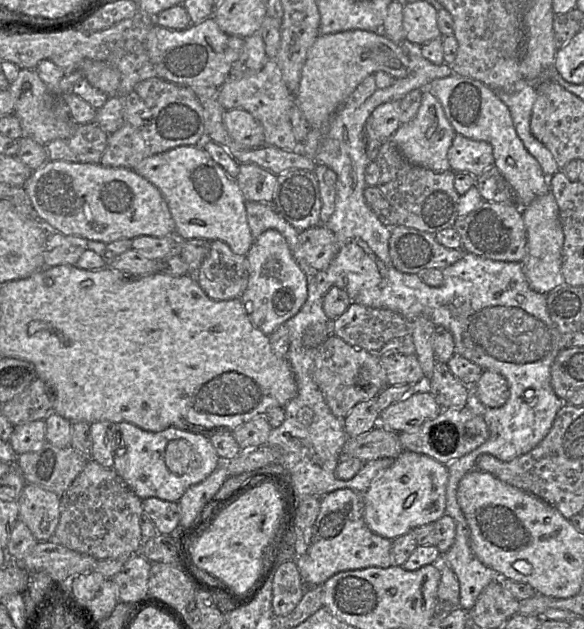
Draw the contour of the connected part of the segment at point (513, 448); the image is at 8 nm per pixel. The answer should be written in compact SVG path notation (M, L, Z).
M407 39L403 40L400 45L409 58L409 74L404 78L395 79L393 84L387 88L377 88L358 108L341 107L331 119L330 129L315 158L316 163L328 166L336 174L335 210L325 224L320 224L330 229L337 241L337 253L325 271L330 276L333 286L346 291L351 303L371 308L389 309L404 316L408 322L418 316L425 316L436 326L443 326L453 336L455 353L483 370L499 373L508 383L510 395L506 403L499 408L487 408L482 414L489 430L488 439L475 450L446 465L449 478L446 487L445 514L454 519L456 535L453 545L442 556L444 562L455 573L459 583L458 606L471 611L481 591L492 581L498 579L498 576L493 569L484 565L476 557L470 547L470 529L457 501L459 482L465 474L477 469L476 462L480 455L490 454L500 461L509 462L528 453L549 433L557 412L564 403L555 394L550 375L551 366L557 354L563 349L563 341L558 328L548 313L546 294L536 292L530 287L523 273L521 262L497 261L466 252L460 260L442 269L444 282L440 287L428 286L418 274L403 273L393 266L389 255L391 228L380 222L364 198L365 169L369 162L376 160L380 151L380 147L371 152L365 150L363 145L365 123L379 105L390 101L401 101L410 91L426 89L431 81L448 77L453 73L449 64L434 64L424 58L421 45L414 44Z

